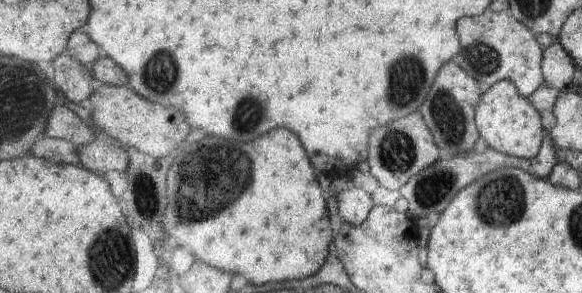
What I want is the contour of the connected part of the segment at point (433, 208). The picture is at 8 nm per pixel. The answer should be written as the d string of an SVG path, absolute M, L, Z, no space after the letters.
M544 133L540 152L536 153L536 158L533 159L523 159L504 154L490 146L484 152L478 152L478 150L472 148L470 152L462 152L456 158L448 158L448 160L441 158L434 166L424 169L416 174L415 177L412 177L411 181L399 191L402 192L402 197L409 202L409 211L413 213L415 218L430 216L430 214L441 215L447 209L447 205L451 204L461 190L479 181L490 172L496 172L496 170L508 167L520 168L520 170L536 175L539 179L546 179L548 174L551 173L552 166L558 162L554 154L554 148L552 148L553 145L550 136Z

